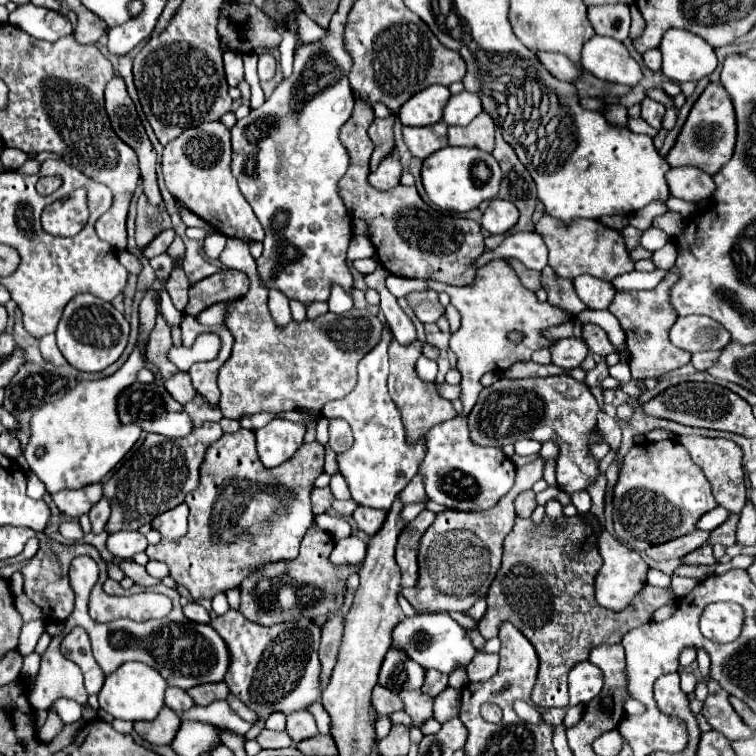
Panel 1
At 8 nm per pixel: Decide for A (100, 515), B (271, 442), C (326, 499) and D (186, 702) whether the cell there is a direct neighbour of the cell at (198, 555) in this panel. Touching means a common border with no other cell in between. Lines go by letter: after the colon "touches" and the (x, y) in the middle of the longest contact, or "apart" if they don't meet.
A: apart
B: touches (276, 465)
C: touches (311, 502)
D: apart

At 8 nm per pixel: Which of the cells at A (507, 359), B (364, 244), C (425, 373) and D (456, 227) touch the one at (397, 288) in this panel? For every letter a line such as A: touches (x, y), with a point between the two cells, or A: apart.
A: touches (427, 284)
B: apart
C: apart
D: touches (406, 277)

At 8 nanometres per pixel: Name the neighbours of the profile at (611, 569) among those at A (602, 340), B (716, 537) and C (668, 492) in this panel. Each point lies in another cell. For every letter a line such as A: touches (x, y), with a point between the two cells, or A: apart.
A: apart
B: apart
C: touches (627, 544)

